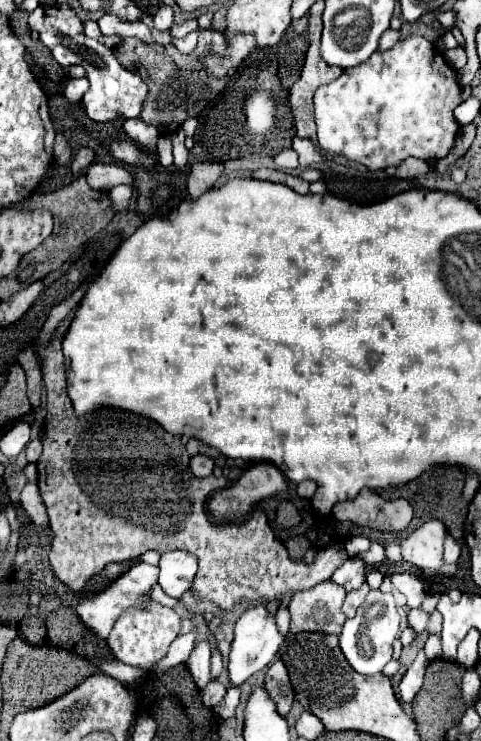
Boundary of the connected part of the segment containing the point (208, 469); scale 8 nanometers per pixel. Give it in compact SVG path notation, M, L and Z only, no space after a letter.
M202 454L194 456L190 460L190 472L196 476L196 478L204 478L204 476L210 476L212 474L212 468L214 468L214 462Z

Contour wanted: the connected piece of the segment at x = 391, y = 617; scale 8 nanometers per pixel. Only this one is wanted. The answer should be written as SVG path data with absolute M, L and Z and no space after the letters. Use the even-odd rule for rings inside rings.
M372 590L362 606L356 610L356 616L344 622L340 632L340 648L348 660L348 664L360 674L378 674L392 660L392 642L400 632L400 614L390 594L382 594L380 590Z

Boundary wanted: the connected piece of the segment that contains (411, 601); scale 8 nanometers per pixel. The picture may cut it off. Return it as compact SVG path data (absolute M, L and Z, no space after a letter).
M397 573L390 576L390 579L400 592L404 592L407 598L407 605L411 609L419 608L424 600L425 591L422 580L409 573Z

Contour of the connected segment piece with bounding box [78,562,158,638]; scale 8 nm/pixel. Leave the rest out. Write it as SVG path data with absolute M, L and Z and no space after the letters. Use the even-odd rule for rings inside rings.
M140 562L140 564L132 566L126 574L122 574L116 582L112 582L108 588L104 588L100 594L96 594L94 598L80 600L80 604L78 604L78 614L82 616L84 624L86 624L90 630L94 630L94 634L98 634L100 638L106 638L106 636L110 634L110 630L114 628L114 622L118 620L118 616L120 616L126 608L138 604L138 600L140 600L142 594L150 594L150 590L152 590L152 586L156 584L156 580L158 580L158 566L150 566L150 564Z

